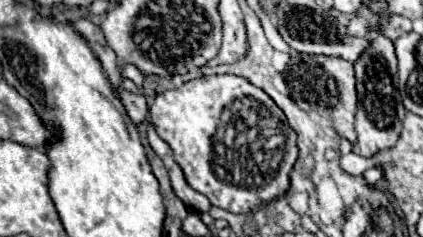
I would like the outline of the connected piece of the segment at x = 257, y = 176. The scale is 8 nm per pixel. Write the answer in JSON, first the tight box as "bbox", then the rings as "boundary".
{"bbox":[150,76,298,212],"boundary":[[[202,76],[184,82],[176,90],[166,90],[156,96],[150,106],[150,122],[156,134],[172,148],[176,164],[182,168],[186,182],[200,194],[208,196],[212,206],[228,212],[256,212],[260,206],[270,204],[290,190],[290,172],[298,160],[296,132],[290,128],[284,112],[276,102],[258,86],[242,76]]]}

